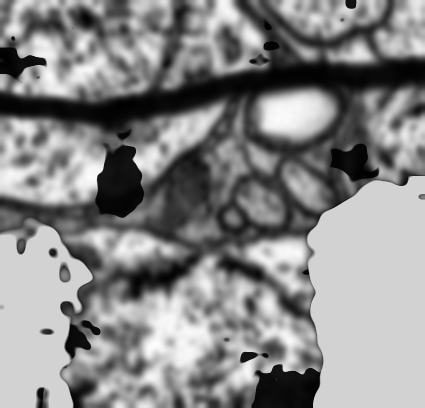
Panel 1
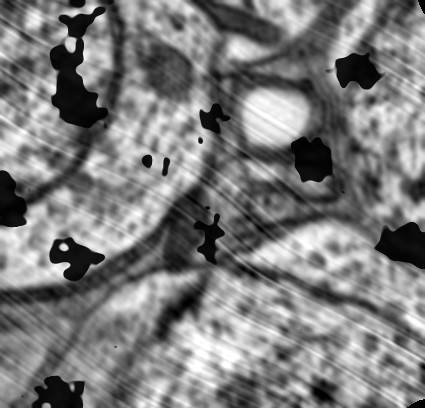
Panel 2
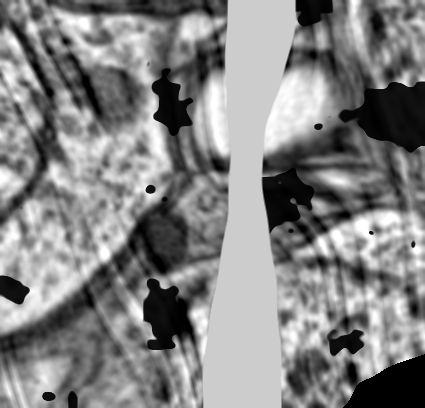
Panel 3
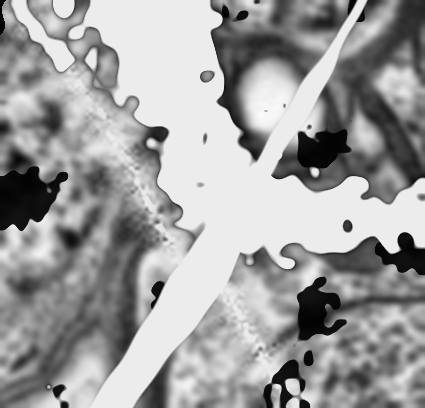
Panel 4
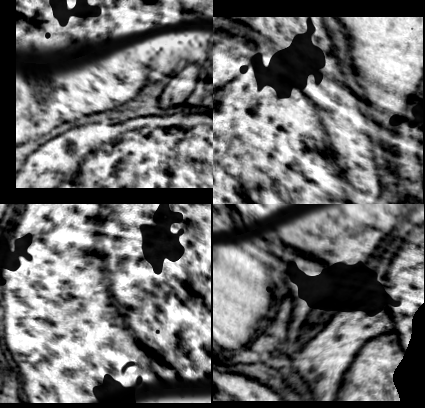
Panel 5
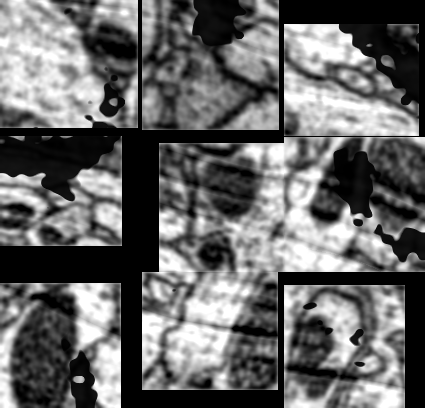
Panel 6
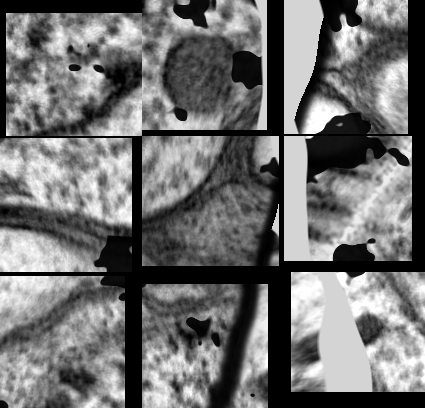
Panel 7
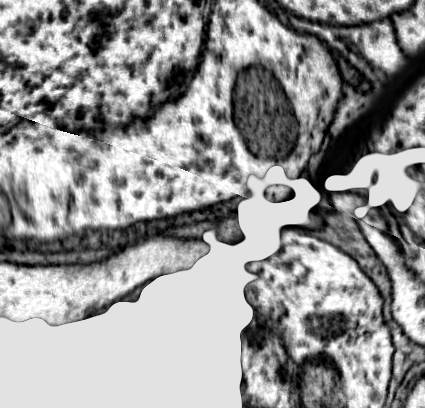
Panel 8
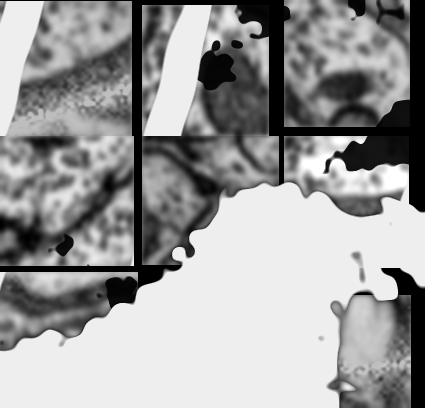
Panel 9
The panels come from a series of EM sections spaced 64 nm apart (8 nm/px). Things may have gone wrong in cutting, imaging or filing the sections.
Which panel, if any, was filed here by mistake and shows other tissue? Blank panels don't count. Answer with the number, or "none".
6

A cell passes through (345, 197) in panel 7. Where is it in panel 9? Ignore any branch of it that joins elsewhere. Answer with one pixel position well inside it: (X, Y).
(367, 394)

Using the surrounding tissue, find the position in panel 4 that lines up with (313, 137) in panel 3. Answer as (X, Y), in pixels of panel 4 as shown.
(247, 80)

